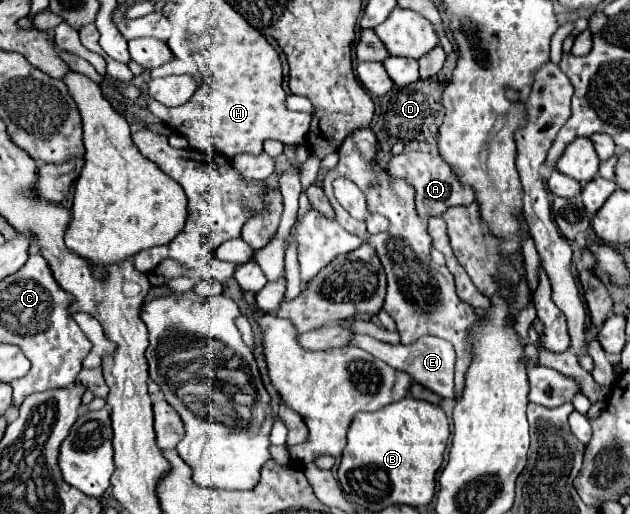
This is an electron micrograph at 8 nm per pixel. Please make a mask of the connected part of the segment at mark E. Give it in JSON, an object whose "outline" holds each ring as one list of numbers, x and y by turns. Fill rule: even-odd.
{"outline":[[353,335,351,337,351,345,361,347,365,351,369,351,373,357,385,361,387,365,401,369,405,373,411,375,411,379,415,383,421,383,423,387,431,389,433,393,441,395,441,397,453,397,453,367,455,367,455,351,453,347,437,337,421,337,419,341,415,341,415,345,389,345,389,343,381,343,369,335]]}

